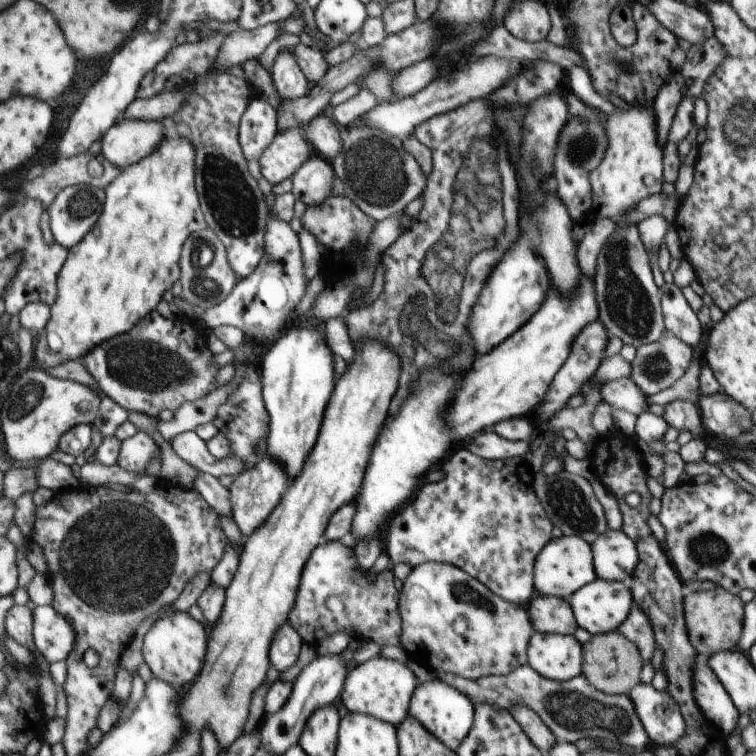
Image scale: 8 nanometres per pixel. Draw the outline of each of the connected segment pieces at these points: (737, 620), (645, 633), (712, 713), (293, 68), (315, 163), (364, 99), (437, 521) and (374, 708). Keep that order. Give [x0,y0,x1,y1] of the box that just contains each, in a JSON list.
[[683,587,744,656],[621,603,656,663],[693,664,739,736],[272,49,311,100],[291,154,335,206],[328,84,378,129],[383,448,553,606],[338,657,418,727]]

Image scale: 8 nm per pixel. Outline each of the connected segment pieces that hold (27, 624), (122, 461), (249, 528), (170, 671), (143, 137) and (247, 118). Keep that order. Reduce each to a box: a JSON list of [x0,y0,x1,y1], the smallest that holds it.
[[5,605,35,652],[117,431,161,473],[228,456,290,538],[142,612,209,691],[102,119,165,169],[239,96,278,160]]

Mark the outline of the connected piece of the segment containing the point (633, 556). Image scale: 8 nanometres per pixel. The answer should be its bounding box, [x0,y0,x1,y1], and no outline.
[591,528,639,587]

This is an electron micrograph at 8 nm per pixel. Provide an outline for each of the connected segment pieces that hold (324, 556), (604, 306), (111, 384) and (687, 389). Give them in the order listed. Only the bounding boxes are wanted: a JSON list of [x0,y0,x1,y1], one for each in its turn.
[[290,541,402,646],[593,216,666,349],[80,312,219,418],[647,346,702,407]]

